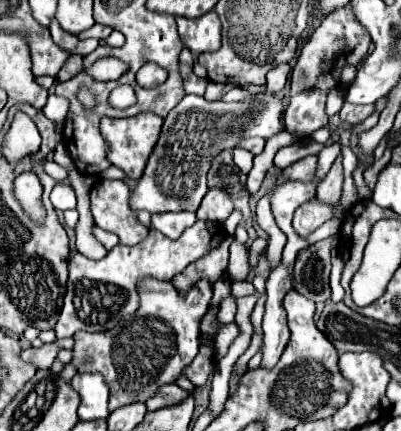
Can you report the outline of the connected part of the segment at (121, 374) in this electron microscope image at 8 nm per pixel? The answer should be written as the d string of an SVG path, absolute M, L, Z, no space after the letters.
M142 278L138 282L140 306L134 316L106 332L74 334L74 366L78 372L100 372L110 386L110 410L130 402L146 402L160 384L174 382L198 354L198 324L208 310L212 284L198 280L188 292L178 292L172 282Z

